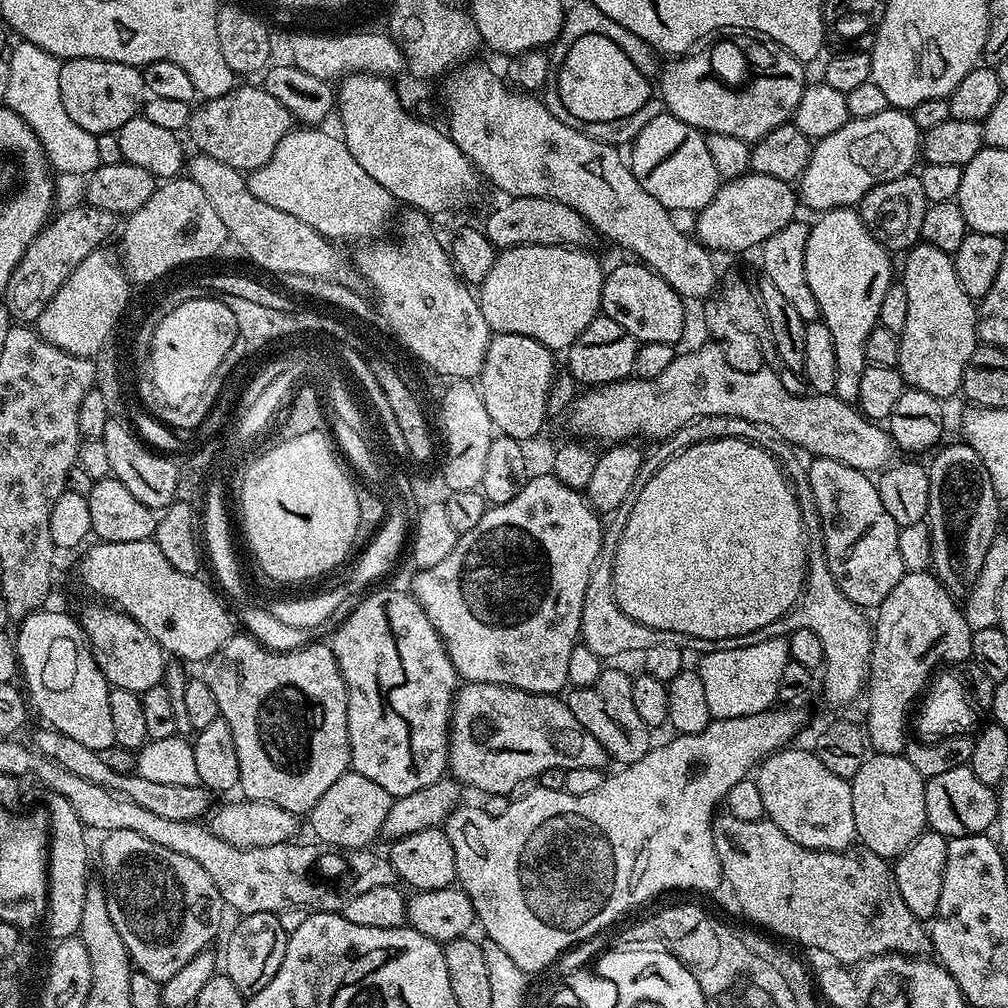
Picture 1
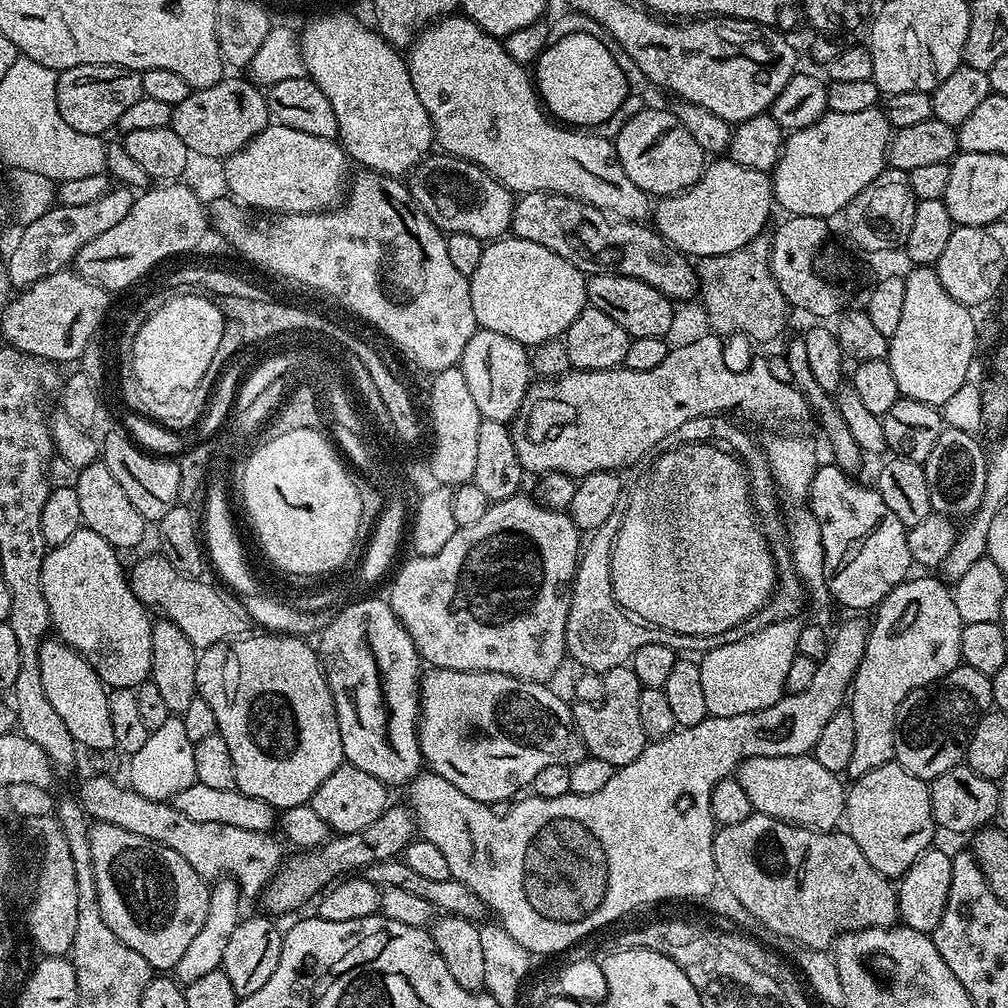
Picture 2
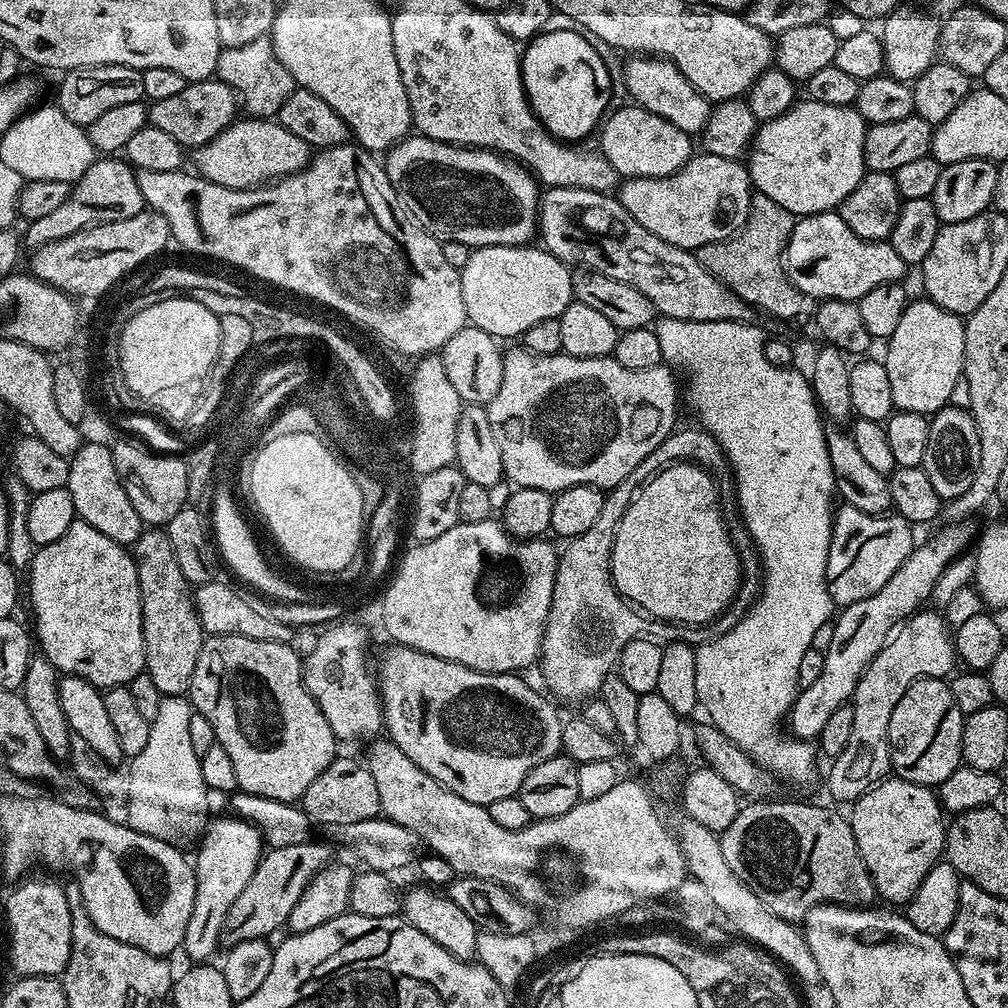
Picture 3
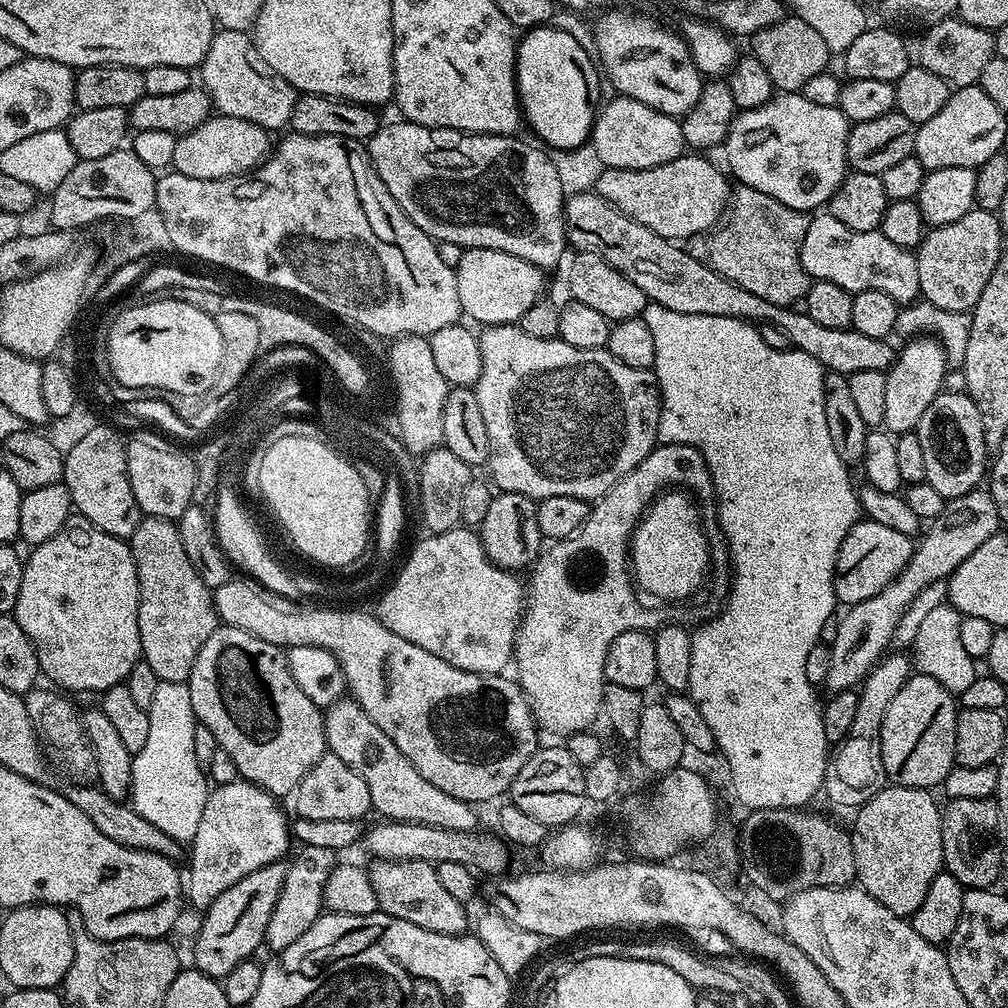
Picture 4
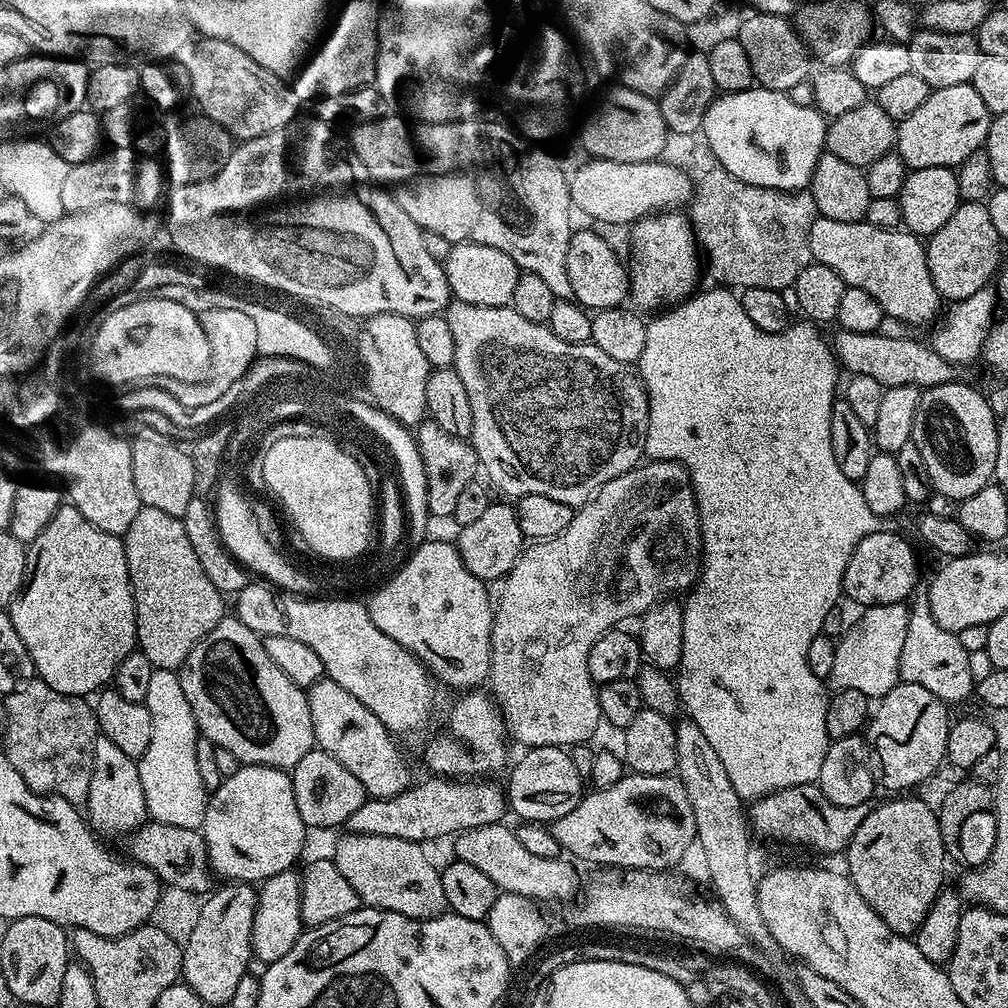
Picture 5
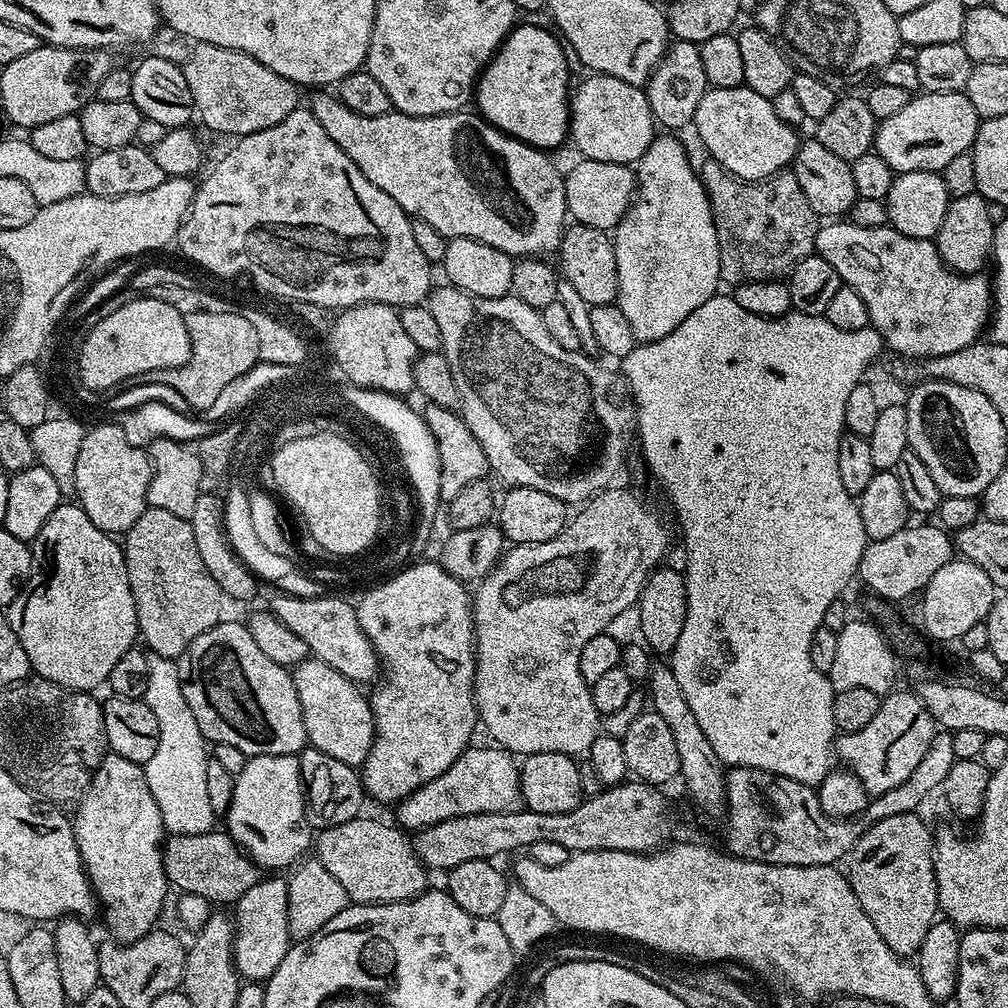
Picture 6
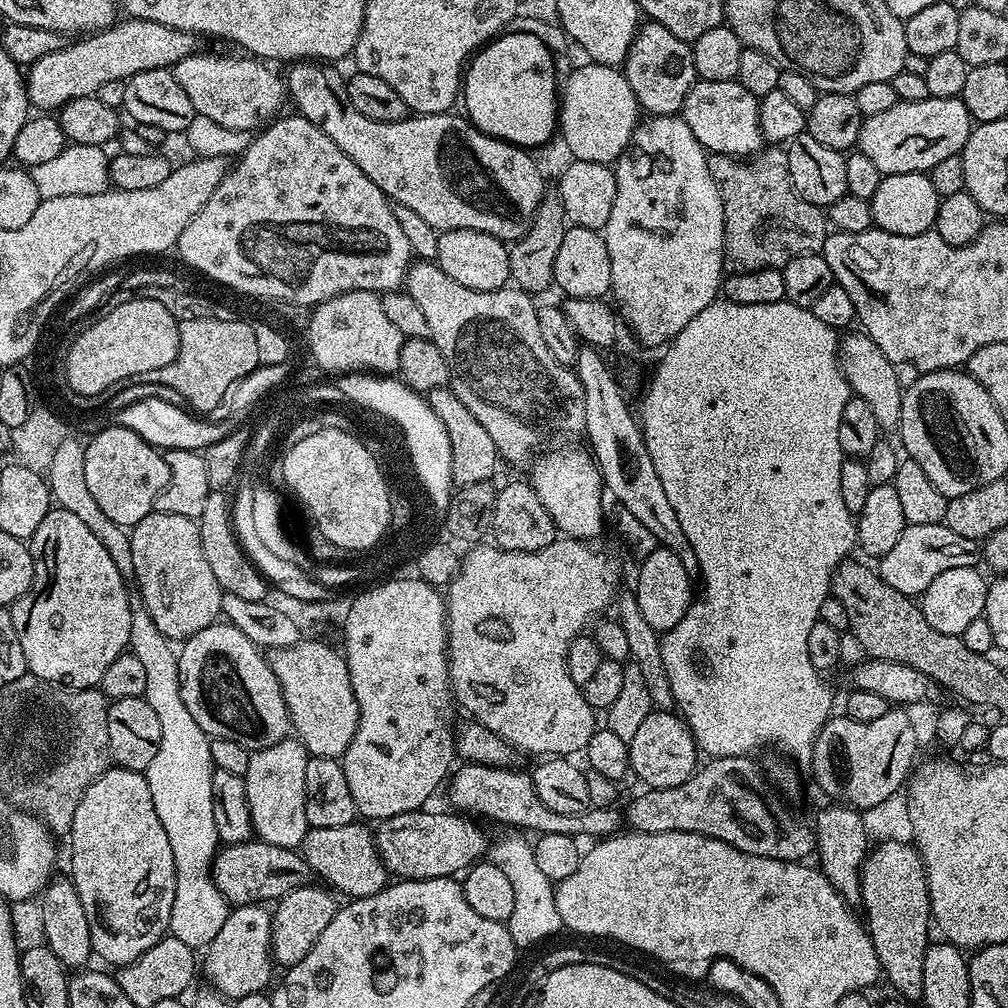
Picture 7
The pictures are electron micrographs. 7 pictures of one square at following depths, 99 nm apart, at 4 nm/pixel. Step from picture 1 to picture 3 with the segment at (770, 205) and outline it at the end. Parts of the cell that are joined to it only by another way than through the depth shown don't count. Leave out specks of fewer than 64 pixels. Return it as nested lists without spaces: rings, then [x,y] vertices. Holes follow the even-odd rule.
[[[705,151],[693,155],[674,174],[658,178],[634,176],[625,179],[618,188],[620,204],[638,226],[658,234],[662,242],[689,250],[735,236],[750,214],[753,195],[748,169],[740,160],[718,158]]]

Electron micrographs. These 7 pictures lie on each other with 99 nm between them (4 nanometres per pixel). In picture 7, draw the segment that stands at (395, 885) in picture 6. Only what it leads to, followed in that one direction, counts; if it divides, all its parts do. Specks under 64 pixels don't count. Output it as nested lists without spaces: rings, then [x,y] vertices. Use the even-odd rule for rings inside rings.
[[[359,824],[309,828],[300,847],[300,853],[313,873],[319,879],[324,878],[329,887],[340,890],[351,899],[373,896],[388,882],[388,871],[377,854],[373,833]]]

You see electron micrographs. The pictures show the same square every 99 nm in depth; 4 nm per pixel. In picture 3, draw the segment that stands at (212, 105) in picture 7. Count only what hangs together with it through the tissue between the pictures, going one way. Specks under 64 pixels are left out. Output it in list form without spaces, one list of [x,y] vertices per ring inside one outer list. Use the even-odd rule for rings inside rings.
[[[268,36],[246,42],[246,46],[224,48],[218,58],[216,76],[236,91],[239,103],[249,117],[275,117],[282,102],[286,102],[286,98],[290,98],[290,94],[298,87],[290,70],[286,70],[286,66],[282,66],[282,62],[274,54],[272,41]]]

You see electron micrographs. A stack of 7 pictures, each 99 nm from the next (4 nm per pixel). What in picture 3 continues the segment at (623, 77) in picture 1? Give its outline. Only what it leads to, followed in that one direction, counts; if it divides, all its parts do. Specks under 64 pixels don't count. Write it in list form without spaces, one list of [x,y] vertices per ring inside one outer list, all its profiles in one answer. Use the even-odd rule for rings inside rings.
[[[541,32],[521,53],[524,92],[532,112],[552,136],[578,142],[601,123],[607,113],[614,82],[606,79],[604,68],[590,46],[574,34]]]

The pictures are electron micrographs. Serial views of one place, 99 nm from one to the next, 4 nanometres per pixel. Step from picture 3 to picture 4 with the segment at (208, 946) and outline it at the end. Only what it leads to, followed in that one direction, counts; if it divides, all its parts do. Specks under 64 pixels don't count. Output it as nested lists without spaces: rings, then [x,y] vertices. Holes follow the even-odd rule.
[[[237,778],[229,784],[213,787],[202,809],[198,834],[190,842],[192,861],[186,868],[186,900],[190,905],[207,910],[212,900],[238,878],[246,878],[267,864],[283,861],[289,855],[290,820],[280,809],[281,801],[264,788]]]

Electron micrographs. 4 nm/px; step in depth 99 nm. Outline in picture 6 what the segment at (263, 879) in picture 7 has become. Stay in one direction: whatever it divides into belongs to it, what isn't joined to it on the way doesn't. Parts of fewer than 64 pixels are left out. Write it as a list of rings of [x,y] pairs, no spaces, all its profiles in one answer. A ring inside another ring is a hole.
[[[224,830],[189,836],[169,835],[164,841],[162,855],[169,885],[173,889],[181,888],[189,897],[207,900],[212,906],[235,905],[250,886],[262,879],[258,865]]]

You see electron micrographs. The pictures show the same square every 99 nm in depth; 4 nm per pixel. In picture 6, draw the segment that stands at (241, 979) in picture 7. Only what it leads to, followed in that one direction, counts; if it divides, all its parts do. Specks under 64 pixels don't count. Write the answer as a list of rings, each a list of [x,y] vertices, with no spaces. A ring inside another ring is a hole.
[[[272,874],[262,878],[234,905],[236,937],[232,940],[232,957],[236,971],[248,982],[266,982],[282,966],[292,935],[288,929],[288,882],[283,875]],[[281,876],[281,877],[280,877]],[[236,911],[236,912],[235,912]]]

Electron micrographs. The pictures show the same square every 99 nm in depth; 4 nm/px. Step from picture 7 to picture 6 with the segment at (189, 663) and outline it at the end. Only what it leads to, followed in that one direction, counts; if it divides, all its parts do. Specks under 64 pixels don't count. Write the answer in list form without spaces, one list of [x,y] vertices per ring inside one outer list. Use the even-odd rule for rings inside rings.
[[[227,620],[194,638],[182,657],[182,694],[186,694],[186,703],[194,710],[198,730],[202,730],[205,741],[235,746],[249,757],[296,756],[308,744],[308,735],[302,718],[302,702],[298,702],[298,690],[291,671],[262,654],[254,638],[250,638],[247,623],[235,624]]]

